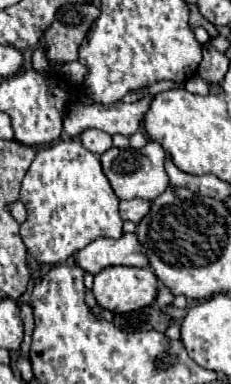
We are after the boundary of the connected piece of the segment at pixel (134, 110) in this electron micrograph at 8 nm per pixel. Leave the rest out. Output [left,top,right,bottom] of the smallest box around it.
[63,97,151,137]

